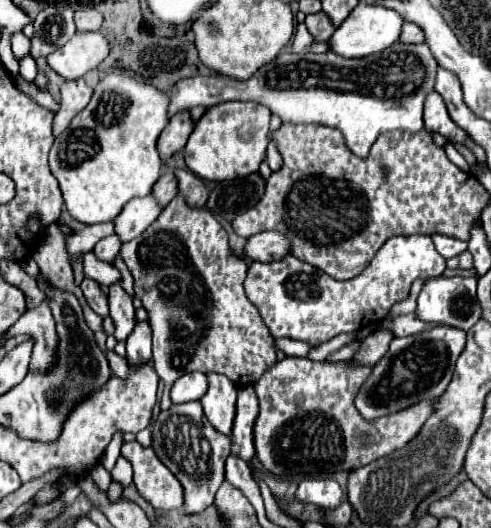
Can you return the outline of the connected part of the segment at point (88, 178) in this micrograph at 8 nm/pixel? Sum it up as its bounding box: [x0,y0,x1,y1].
[50,73,168,225]

